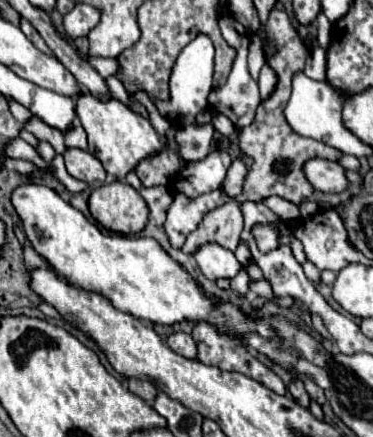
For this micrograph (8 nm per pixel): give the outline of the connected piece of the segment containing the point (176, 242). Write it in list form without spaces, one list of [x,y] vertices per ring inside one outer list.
[[[215,189],[213,193],[203,193],[197,199],[189,199],[177,191],[173,195],[173,203],[167,209],[167,217],[165,217],[165,233],[171,241],[171,247],[181,249],[185,237],[203,221],[203,217],[209,211],[229,201],[231,197],[223,189]]]

